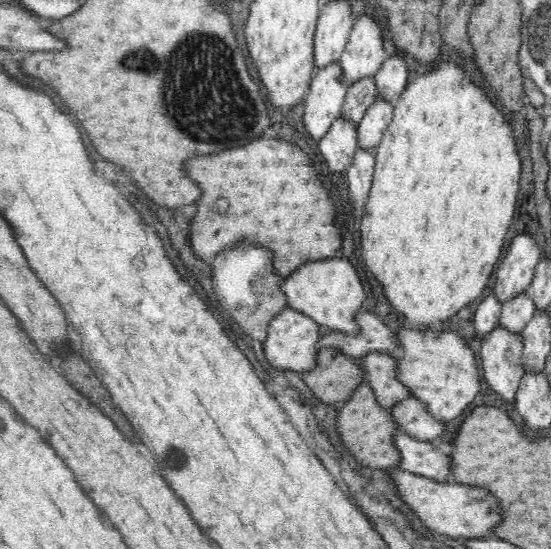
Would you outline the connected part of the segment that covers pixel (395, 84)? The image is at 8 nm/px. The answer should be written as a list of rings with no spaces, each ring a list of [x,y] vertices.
[[[398,56],[386,57],[373,77],[376,84],[376,99],[394,105],[399,95],[406,89],[407,79],[406,60]]]

